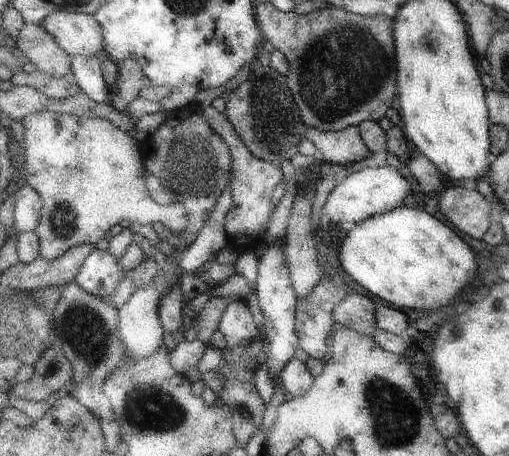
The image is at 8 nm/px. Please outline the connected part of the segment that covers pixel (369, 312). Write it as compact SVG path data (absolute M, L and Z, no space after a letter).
M353 291L347 298L343 298L343 302L339 302L334 316L336 323L342 327L371 336L377 328L377 310L375 300Z

